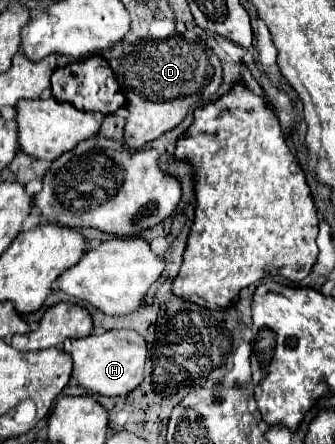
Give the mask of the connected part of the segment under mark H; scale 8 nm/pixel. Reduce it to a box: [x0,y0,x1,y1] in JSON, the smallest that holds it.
[64,330,146,396]

